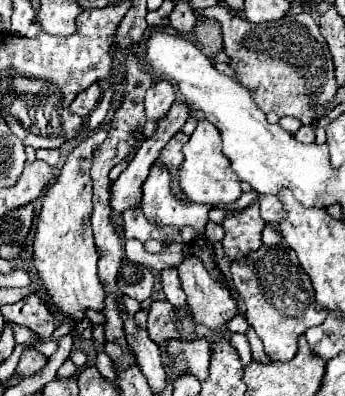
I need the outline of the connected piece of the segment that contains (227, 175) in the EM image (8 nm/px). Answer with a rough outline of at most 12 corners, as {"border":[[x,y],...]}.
{"border":[[198,120],[180,186],[196,204],[232,204],[240,178],[220,132]]}

